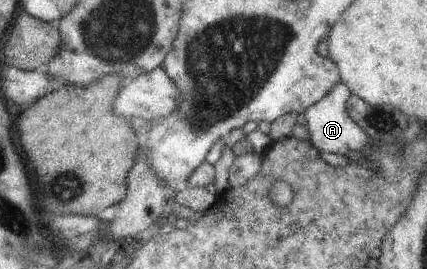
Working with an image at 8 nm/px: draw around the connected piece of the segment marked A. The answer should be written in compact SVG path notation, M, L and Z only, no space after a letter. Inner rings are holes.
M342 82L337 83L317 103L304 111L307 138L310 144L319 152L338 153L346 156L350 151L367 151L371 147L371 138L361 131L361 128L347 115L345 103L351 95L348 87Z

